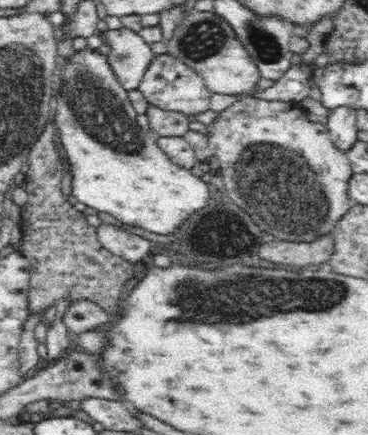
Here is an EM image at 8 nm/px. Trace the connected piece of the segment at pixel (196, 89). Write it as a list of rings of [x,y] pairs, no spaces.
[[[169,53],[154,56],[151,63],[147,65],[137,90],[141,92],[142,97],[150,106],[159,110],[181,112],[186,116],[197,116],[199,113],[207,111],[212,94],[201,76],[197,75],[192,67],[185,65],[176,56]]]

